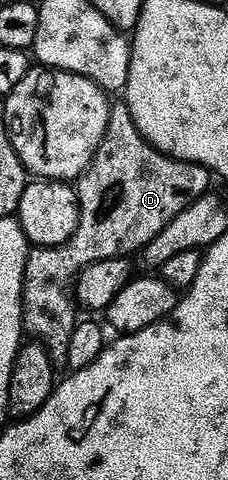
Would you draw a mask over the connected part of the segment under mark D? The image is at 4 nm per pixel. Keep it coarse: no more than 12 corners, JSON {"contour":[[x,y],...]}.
{"contour":[[114,103],[77,232],[25,263],[23,328],[69,368],[85,268],[140,253],[210,191]]}

